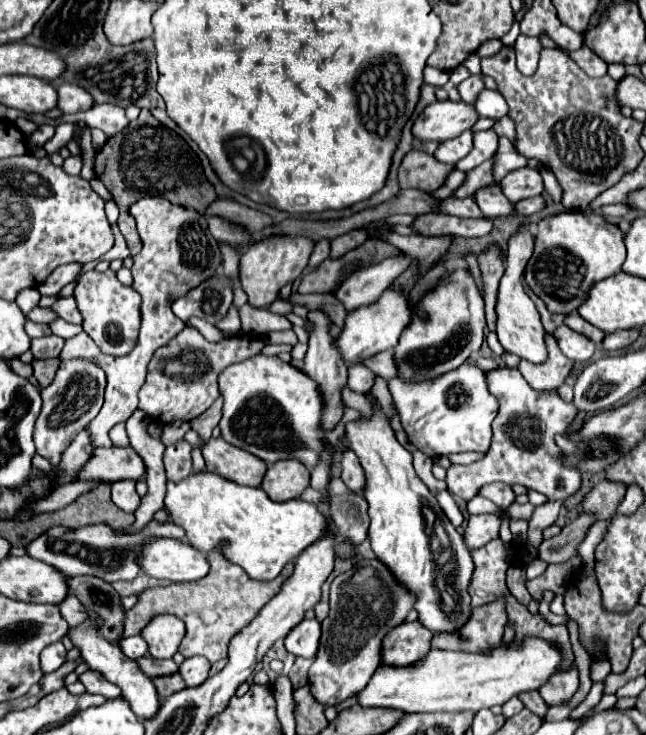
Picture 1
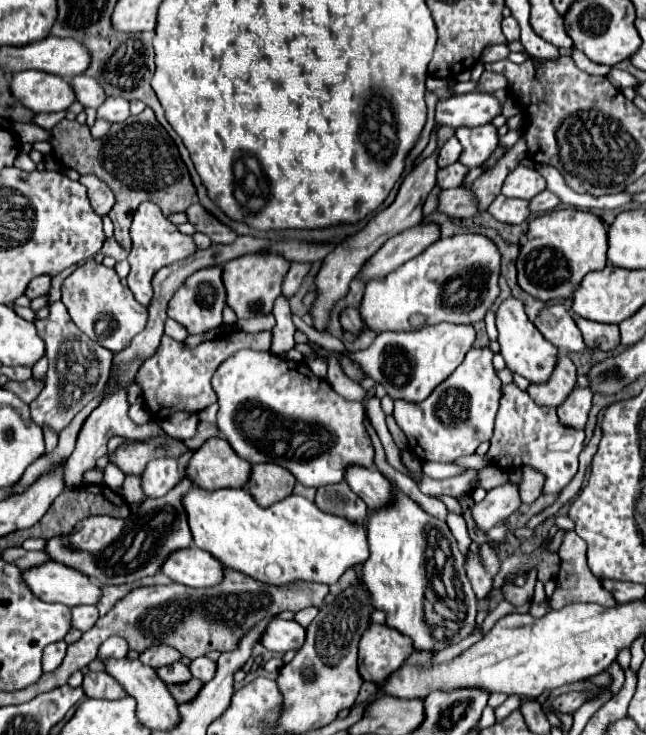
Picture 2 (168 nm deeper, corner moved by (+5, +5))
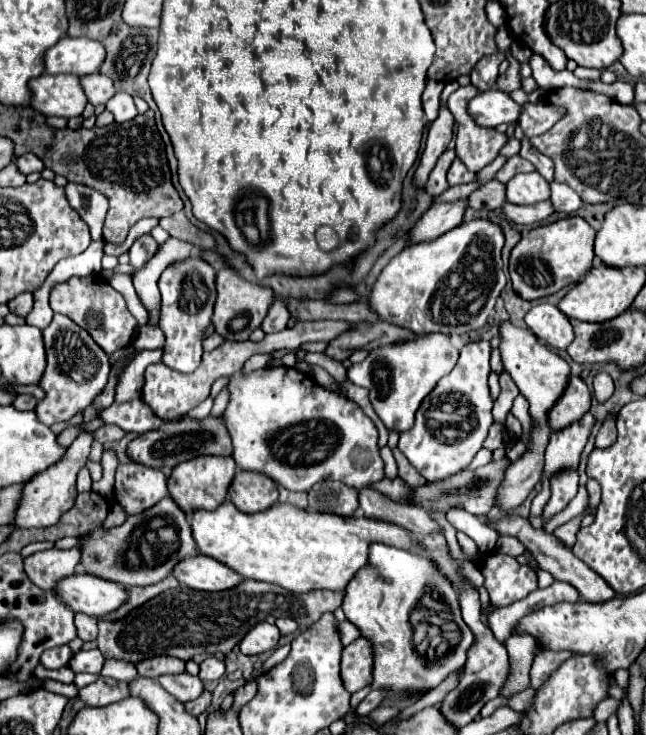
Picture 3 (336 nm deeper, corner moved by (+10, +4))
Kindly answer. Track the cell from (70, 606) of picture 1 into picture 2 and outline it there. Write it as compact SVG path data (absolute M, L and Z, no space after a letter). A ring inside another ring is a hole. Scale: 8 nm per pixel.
M94 605L72 607L72 627L74 629L88 631L90 627L94 627L96 619L98 619L98 609Z

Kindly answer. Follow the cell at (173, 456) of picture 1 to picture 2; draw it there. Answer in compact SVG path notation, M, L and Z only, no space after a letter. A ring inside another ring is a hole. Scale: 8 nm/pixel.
M172 457L150 461L146 471L142 473L142 489L148 497L166 495L178 481L178 467Z

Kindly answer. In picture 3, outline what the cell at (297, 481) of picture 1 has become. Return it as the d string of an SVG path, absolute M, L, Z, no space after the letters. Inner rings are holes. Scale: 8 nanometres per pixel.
M241 470L235 474L229 486L229 500L247 514L271 508L277 502L277 496L275 482L269 480L269 476L257 472Z

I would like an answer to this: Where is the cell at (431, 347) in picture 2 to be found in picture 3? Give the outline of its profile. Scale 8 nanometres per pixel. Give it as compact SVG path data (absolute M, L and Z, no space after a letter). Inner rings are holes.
M425 334L417 336L413 342L401 342L393 346L383 346L373 350L361 364L353 364L347 378L369 390L369 398L375 414L381 418L387 430L405 432L413 426L415 412L421 400L435 388L435 384L453 370L457 364L459 350L451 346L445 334Z

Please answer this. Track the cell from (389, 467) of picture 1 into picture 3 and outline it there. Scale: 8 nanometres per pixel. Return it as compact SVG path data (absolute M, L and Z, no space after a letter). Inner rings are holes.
M371 544L369 566L359 570L357 576L349 582L345 590L343 612L345 618L353 626L357 626L359 634L367 638L373 646L373 658L375 658L373 684L371 684L373 690L385 688L389 692L399 692L403 696L427 692L439 686L439 682L443 682L449 672L465 664L465 654L473 642L471 630L461 620L457 592L441 576L441 572L437 572L437 568L429 560L403 552L399 548L389 548L385 544ZM427 590L439 594L439 598L449 607L451 619L458 625L461 633L461 641L445 654L445 658L433 662L421 660L421 656L413 648L413 626L409 622L411 610L417 606L419 598Z

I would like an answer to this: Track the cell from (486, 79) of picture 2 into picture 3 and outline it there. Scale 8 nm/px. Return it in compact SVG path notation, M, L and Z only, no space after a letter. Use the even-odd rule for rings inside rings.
M509 54L509 68L503 76L499 76L499 88L503 92L513 92L521 88L521 64Z

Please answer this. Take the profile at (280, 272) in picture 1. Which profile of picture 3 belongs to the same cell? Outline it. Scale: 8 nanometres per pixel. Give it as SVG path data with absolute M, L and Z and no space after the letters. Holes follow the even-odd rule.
M223 266L217 272L217 302L215 302L215 312L211 318L211 324L215 326L215 332L229 340L229 342L241 342L241 340L249 340L249 334L259 328L259 324L263 322L263 318L267 316L267 310L273 302L273 290L263 288L259 284L251 284L247 280L243 280L237 272L233 272L231 268ZM241 320L243 324L239 328L233 328L233 322Z

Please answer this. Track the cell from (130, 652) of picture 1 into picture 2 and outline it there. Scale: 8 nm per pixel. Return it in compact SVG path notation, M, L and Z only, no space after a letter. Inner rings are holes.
M110 637L102 643L100 647L100 653L98 657L100 659L106 659L106 657L114 657L114 659L120 659L120 657L126 657L128 655L128 643L122 639L122 637Z

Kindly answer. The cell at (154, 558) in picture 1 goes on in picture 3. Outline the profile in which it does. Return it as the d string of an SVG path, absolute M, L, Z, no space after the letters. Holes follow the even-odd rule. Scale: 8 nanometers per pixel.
M203 554L181 560L173 568L173 576L187 588L203 590L203 592L229 590L229 588L235 588L237 584L241 584L241 580L243 580L229 566L217 562L209 556L203 556Z

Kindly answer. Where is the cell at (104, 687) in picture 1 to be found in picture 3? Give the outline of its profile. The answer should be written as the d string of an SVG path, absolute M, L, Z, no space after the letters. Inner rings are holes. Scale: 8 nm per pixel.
M99 676L93 684L79 690L79 698L87 706L109 706L127 696L129 696L129 684L105 676Z

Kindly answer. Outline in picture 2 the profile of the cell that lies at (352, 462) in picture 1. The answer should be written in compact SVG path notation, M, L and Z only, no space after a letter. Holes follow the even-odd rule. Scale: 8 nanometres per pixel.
M348 467L344 481L364 499L368 511L380 509L392 499L392 485L376 467L374 471L370 467Z

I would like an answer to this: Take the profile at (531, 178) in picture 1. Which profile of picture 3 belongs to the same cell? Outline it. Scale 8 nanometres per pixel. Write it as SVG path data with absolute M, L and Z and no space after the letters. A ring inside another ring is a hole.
M517 174L507 182L507 202L537 204L549 200L549 182L539 174Z

